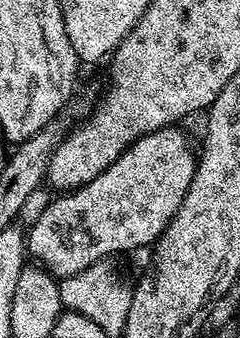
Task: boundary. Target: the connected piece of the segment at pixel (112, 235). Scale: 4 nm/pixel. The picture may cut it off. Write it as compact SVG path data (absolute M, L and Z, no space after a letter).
M179 126L163 127L143 135L121 151L120 156L94 181L84 183L74 191L60 193L51 200L38 221L27 228L26 251L37 264L57 280L70 277L105 257L112 257L115 251L132 251L135 247L151 248L168 222L178 213L182 201L196 176L197 152L192 152L192 143Z

